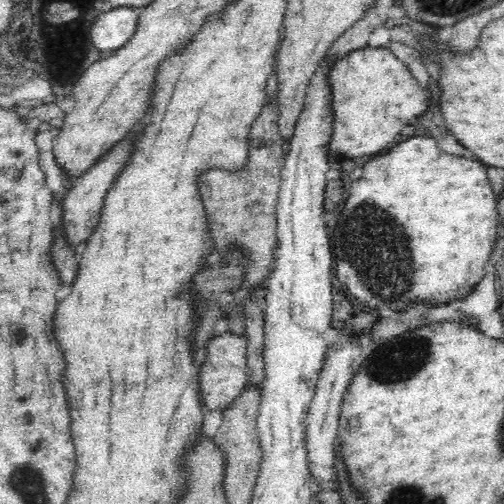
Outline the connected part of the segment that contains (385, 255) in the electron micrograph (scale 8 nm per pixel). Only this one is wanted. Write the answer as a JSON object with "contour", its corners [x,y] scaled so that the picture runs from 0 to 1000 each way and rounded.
{"contour":[[[821,270],[810,274],[770,302],[754,302],[720,329],[718,351],[696,365],[692,389],[683,401],[683,413],[673,429],[669,450],[663,456],[663,508],[671,556],[687,567],[688,579],[702,585],[722,607],[754,611],[766,607],[784,617],[810,617],[813,609],[845,607],[897,609],[901,603],[929,595],[944,575],[948,562],[964,548],[960,528],[968,520],[976,492],[976,472],[984,464],[984,417],[980,417],[980,385],[972,361],[964,353],[964,337],[952,321],[929,313],[901,313],[889,310],[881,298],[873,302],[865,290],[869,278],[861,270]]]}

